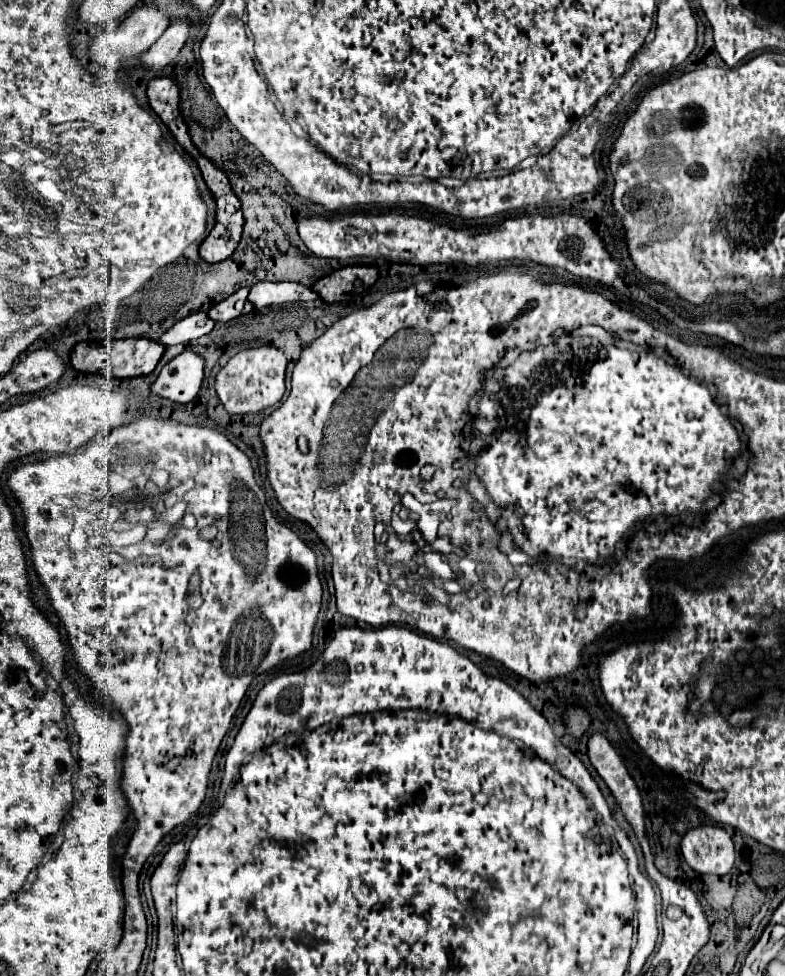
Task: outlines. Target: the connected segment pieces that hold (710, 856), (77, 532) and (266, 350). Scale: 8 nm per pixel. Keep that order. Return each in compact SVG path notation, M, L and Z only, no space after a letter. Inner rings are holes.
M699 826L689 830L681 840L681 854L699 874L725 876L735 860L733 840L719 826Z
M75 526L75 530L71 530L69 538L65 538L65 540L67 540L69 548L75 554L79 554L79 550L85 550L87 548L87 534L85 534L85 530L81 526Z
M273 346L249 348L235 354L215 376L215 390L229 414L255 414L275 406L285 394L287 358Z

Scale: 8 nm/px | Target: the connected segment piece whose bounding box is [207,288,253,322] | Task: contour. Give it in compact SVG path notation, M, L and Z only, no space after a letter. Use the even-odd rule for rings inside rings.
M239 288L235 294L231 294L229 298L225 298L223 302L215 304L207 316L215 322L229 322L241 314L249 314L253 310L253 304L247 300L249 288Z

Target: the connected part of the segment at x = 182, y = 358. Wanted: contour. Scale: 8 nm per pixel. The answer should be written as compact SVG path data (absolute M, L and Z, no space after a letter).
M185 350L169 364L163 366L157 380L151 384L151 392L177 404L191 402L203 382L203 358L193 350Z

